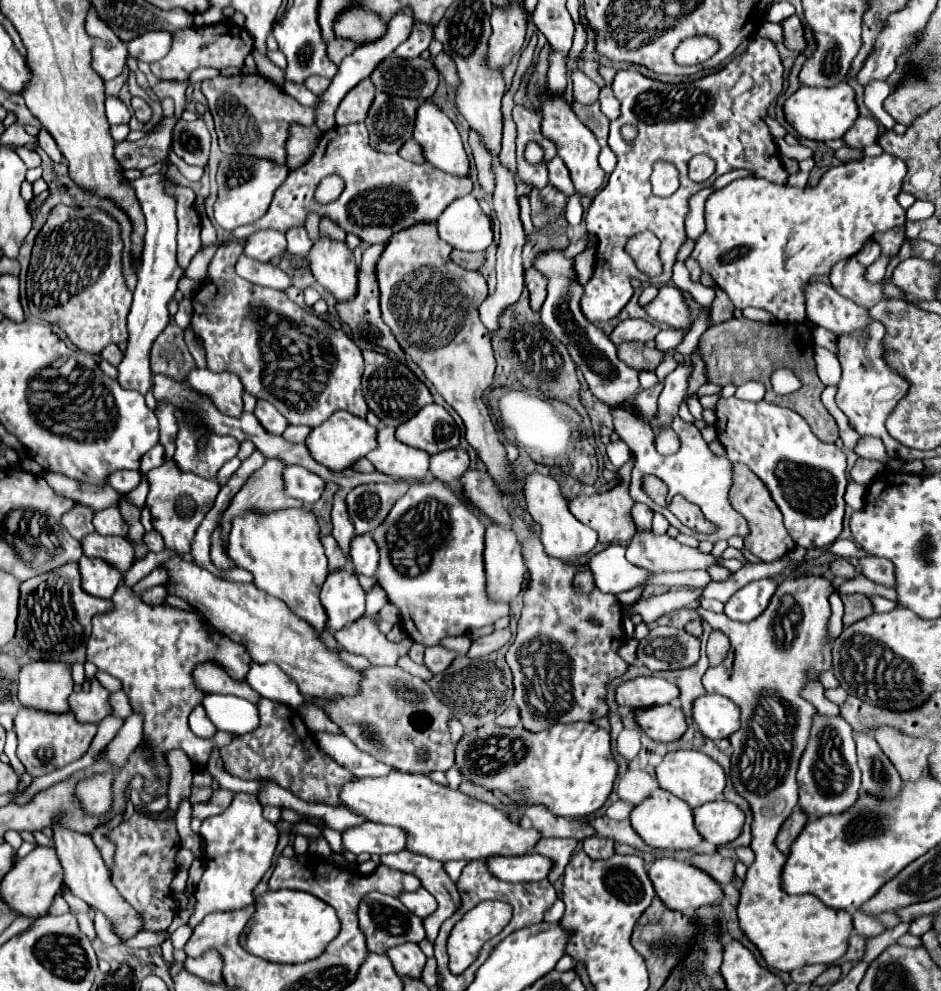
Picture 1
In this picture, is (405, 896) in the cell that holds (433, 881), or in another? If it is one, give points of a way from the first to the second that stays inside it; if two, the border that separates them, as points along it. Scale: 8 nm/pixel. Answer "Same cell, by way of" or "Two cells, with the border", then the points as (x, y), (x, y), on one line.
Two cells, with the border (421, 886), (427, 889), (437, 901), (437, 909), (423, 920)

